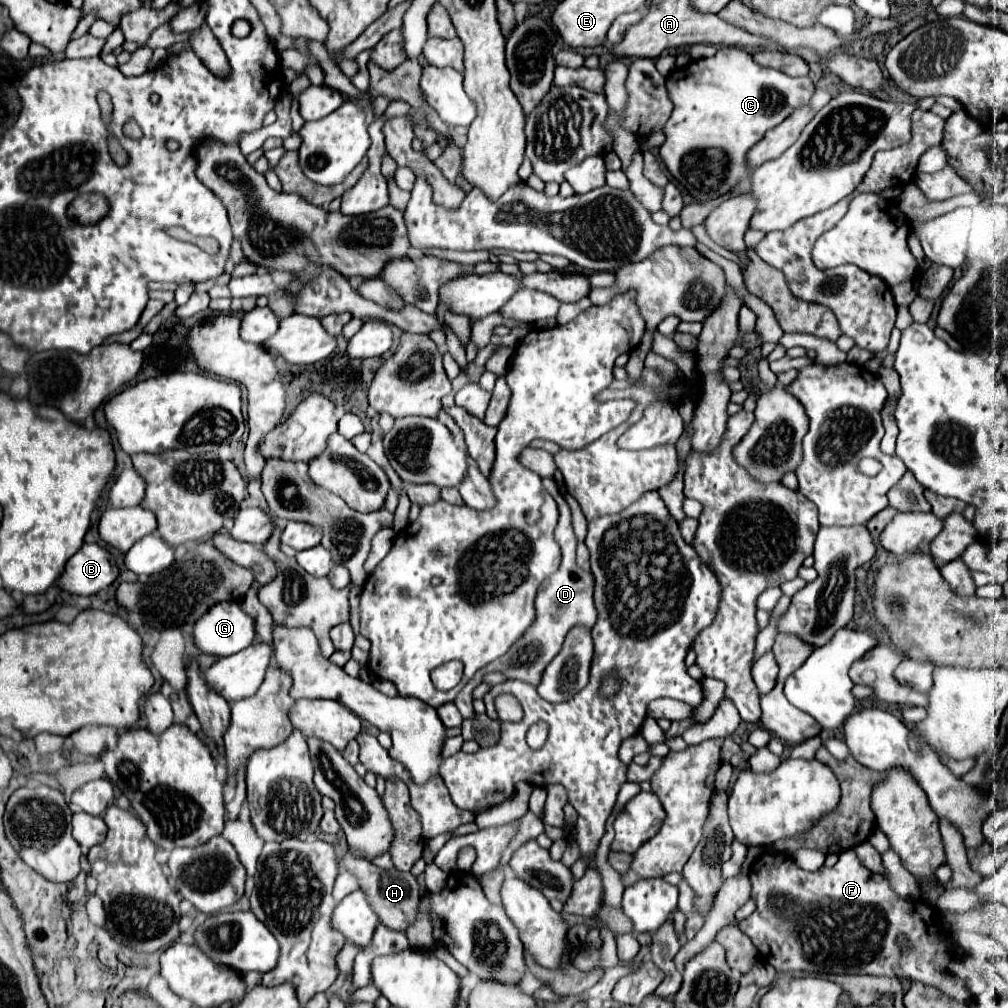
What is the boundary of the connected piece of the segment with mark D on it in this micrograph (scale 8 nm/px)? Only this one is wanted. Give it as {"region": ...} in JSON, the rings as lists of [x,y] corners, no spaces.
{"region":[[[544,477],[542,485],[554,497],[554,501],[558,503],[560,519],[558,519],[558,525],[556,525],[556,541],[562,547],[562,565],[552,577],[548,577],[540,585],[540,589],[536,593],[536,621],[534,621],[532,627],[528,627],[528,633],[524,633],[524,637],[520,637],[520,641],[516,641],[516,645],[512,645],[512,649],[508,649],[508,653],[504,653],[504,657],[500,657],[500,659],[488,663],[484,669],[476,671],[472,681],[468,681],[468,685],[464,685],[462,691],[458,693],[454,703],[460,709],[462,717],[472,717],[474,715],[472,691],[474,691],[474,687],[478,687],[482,683],[482,677],[488,671],[500,671],[508,679],[518,679],[518,681],[524,681],[524,683],[530,683],[530,685],[538,687],[544,669],[560,653],[566,633],[576,625],[584,625],[586,629],[592,629],[594,623],[596,623],[596,607],[594,607],[594,599],[592,599],[594,575],[576,565],[576,535],[572,531],[572,513],[568,509],[568,503],[560,495],[556,483],[550,477]]]}

